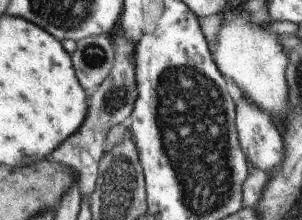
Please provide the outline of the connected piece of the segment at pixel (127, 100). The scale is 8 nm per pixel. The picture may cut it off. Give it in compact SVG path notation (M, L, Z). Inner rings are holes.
M118 22L118 30L110 37L113 44L113 66L109 74L105 76L103 82L95 87L91 94L87 95L87 114L81 126L68 136L57 148L54 148L50 154L53 162L64 165L72 170L77 170L79 174L79 193L80 198L90 196L95 186L97 178L99 159L103 156L104 140L107 132L115 125L128 120L131 114L132 106L137 91L135 80L133 80L133 46L129 40L125 40L123 29Z

